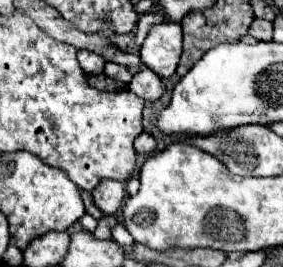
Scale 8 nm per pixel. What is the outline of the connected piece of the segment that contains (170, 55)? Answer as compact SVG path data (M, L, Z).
M165 19L155 25L141 45L141 59L159 77L171 77L181 57L181 27Z

